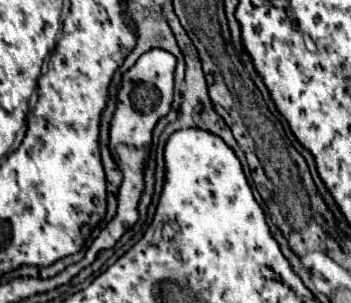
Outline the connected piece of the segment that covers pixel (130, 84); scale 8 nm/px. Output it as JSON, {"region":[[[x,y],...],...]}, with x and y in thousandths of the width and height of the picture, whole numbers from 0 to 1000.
{"region":[[[442,158],[413,172],[379,224],[368,224],[345,257],[345,290],[333,304],[333,363],[311,403],[311,488],[362,482],[368,495],[402,495],[430,475],[430,436],[453,389],[487,363],[493,337],[493,231],[499,185]]]}

